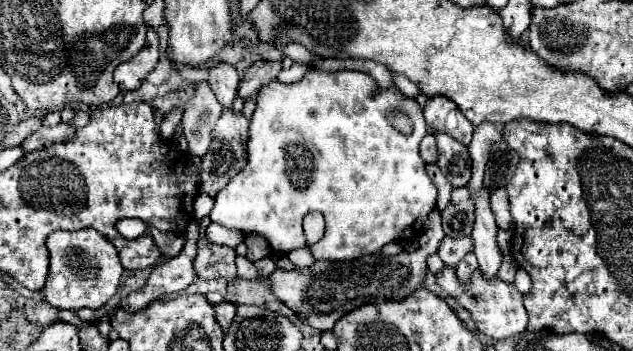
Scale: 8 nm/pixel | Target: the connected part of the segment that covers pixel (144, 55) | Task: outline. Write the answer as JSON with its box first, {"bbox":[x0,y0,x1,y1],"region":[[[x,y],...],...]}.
{"bbox":[113,28,159,92],"region":[[[149,28],[143,50],[139,54],[135,54],[129,62],[125,62],[125,66],[117,66],[113,80],[117,82],[117,86],[123,92],[137,90],[143,84],[143,80],[147,78],[147,74],[155,68],[157,60],[159,60],[159,40],[157,40],[157,32],[153,32]]]}

